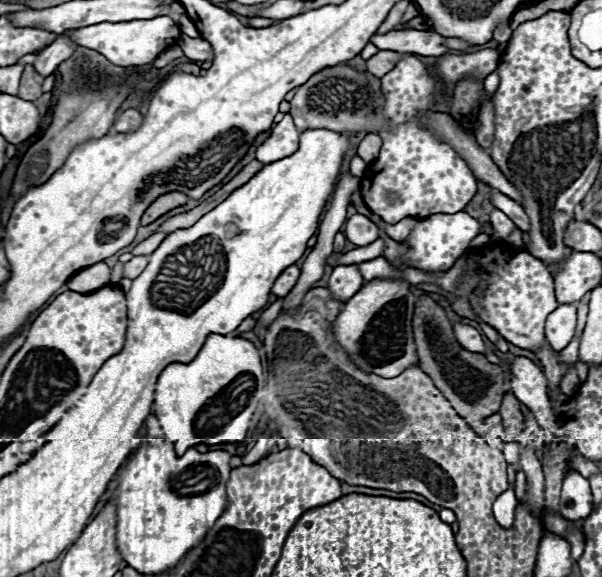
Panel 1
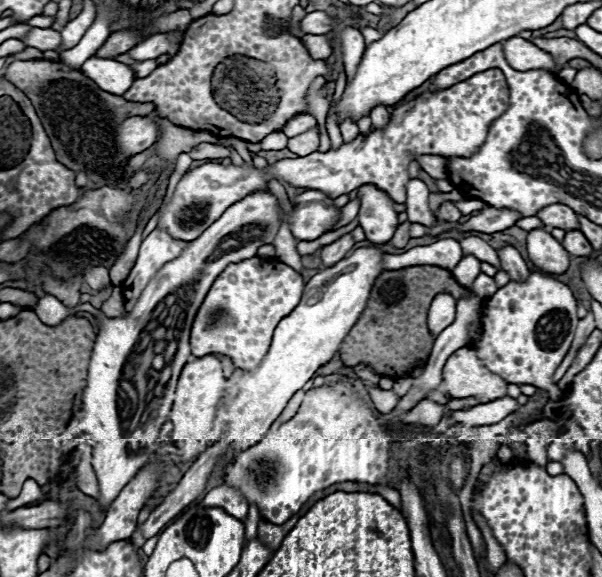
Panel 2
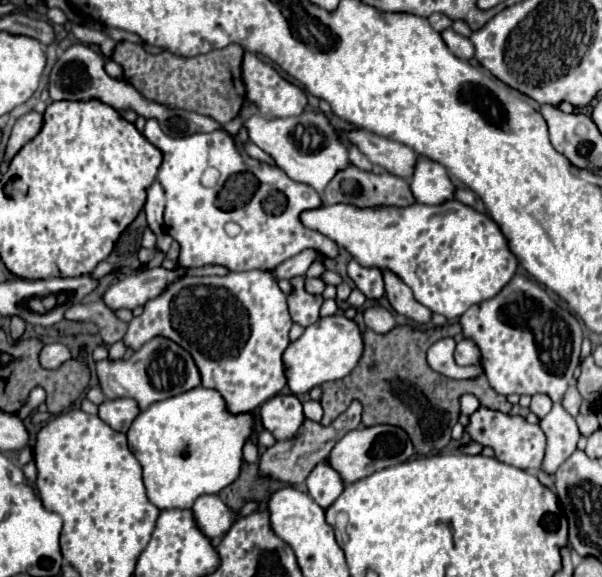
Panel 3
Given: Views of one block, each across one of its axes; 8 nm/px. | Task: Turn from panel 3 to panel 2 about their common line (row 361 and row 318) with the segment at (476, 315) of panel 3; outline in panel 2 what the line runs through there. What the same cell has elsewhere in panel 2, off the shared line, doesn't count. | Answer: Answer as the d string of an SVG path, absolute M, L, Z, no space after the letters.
M536 270L530 272L526 280L512 280L486 298L482 310L482 336L472 342L472 350L492 374L498 374L508 384L532 384L548 390L550 398L558 400L562 392L552 382L552 376L572 344L576 326L578 316L572 290L552 274Z

